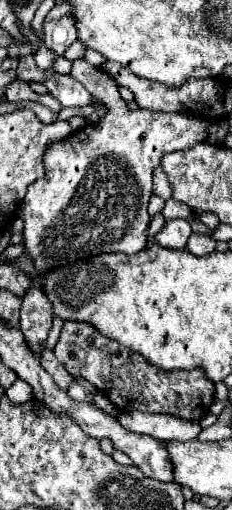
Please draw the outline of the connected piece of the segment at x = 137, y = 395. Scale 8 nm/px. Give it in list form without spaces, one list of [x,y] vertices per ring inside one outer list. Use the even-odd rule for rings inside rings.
[[[66,321],[64,323],[60,341],[54,347],[54,355],[66,367],[66,371],[72,373],[72,377],[82,377],[82,379],[90,381],[118,409],[128,411],[128,413],[130,411],[168,413],[168,415],[180,417],[180,419],[200,421],[210,411],[210,405],[214,403],[214,383],[206,375],[202,375],[200,369],[194,369],[194,371],[162,371],[162,369],[156,369],[142,355],[138,355],[136,351],[132,351],[128,347],[122,347],[118,341],[102,335],[98,329],[94,329],[90,323],[84,323],[84,321]]]

